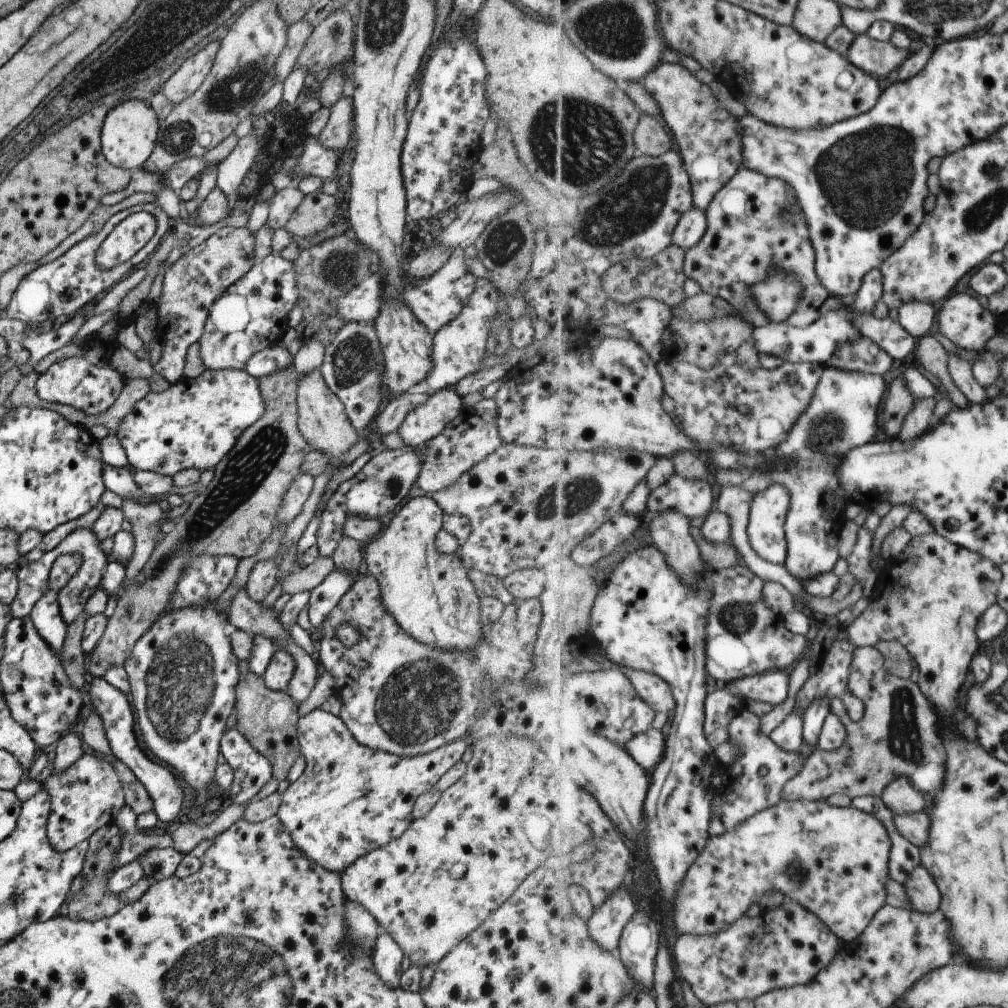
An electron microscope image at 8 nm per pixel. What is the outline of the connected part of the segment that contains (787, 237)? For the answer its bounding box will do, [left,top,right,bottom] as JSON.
[686,167,848,328]

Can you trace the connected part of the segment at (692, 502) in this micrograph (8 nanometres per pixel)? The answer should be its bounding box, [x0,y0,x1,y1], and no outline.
[648,473,715,519]

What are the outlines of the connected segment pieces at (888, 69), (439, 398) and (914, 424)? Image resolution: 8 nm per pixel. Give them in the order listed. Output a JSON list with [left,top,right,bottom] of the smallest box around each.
[[846,32,910,78],[397,389,461,448],[899,398,941,441]]

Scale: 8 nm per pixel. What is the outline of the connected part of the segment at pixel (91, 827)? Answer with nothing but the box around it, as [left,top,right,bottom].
[42,754,124,852]

